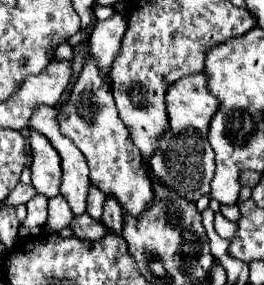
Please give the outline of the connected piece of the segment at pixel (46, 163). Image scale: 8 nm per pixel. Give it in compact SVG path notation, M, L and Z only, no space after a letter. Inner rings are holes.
M30 132L30 148L32 148L32 184L38 194L46 198L54 198L60 194L62 184L62 168L60 156L52 148L52 144L36 132Z

